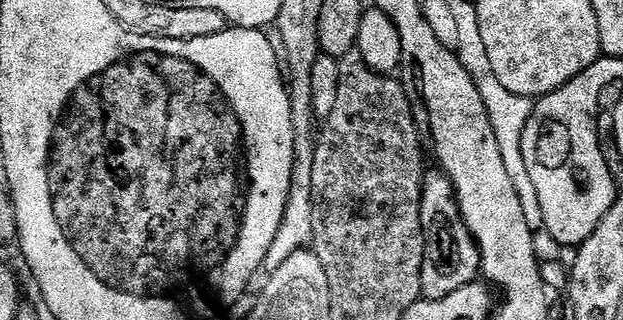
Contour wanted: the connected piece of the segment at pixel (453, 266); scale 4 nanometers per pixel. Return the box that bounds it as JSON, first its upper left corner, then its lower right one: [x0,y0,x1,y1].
[420,169,481,299]

